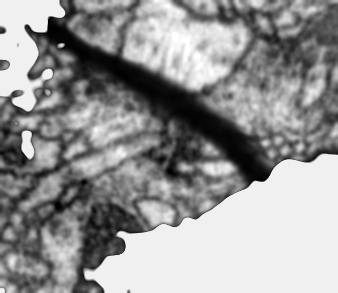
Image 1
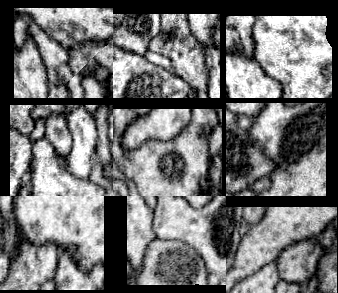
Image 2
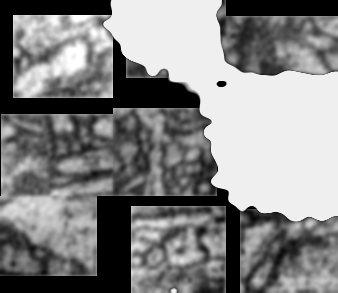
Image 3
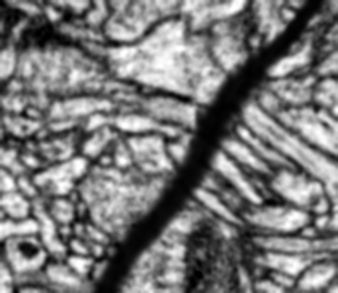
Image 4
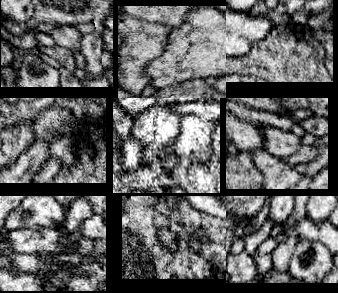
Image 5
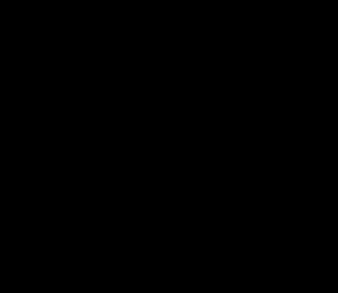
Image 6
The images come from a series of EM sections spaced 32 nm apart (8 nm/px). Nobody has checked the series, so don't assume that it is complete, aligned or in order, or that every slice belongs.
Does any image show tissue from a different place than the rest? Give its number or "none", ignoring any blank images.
2

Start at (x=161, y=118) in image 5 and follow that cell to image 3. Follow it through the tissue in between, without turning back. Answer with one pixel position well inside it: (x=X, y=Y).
(x=219, y=239)

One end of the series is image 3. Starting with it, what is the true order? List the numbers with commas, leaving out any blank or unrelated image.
3, 4, 5, 1

